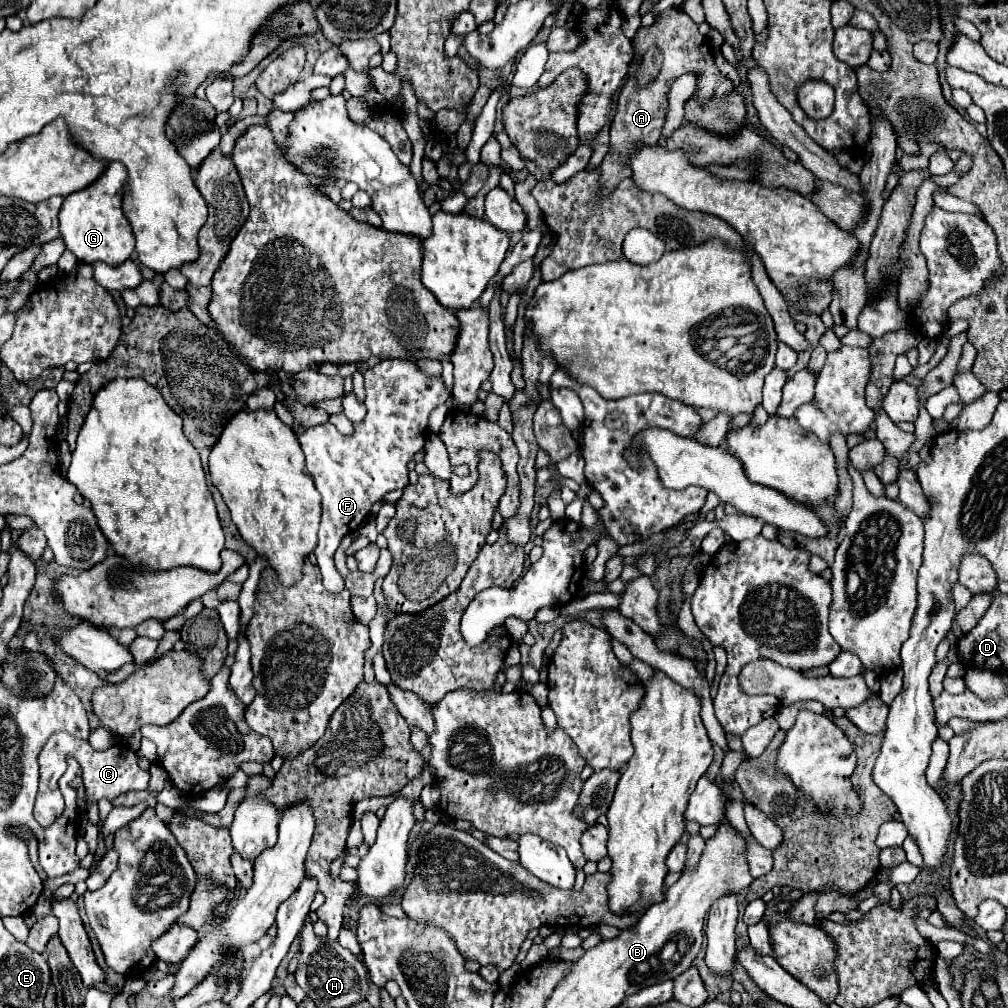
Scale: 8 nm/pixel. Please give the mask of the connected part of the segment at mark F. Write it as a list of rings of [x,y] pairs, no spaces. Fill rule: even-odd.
[[[382,360],[380,364],[364,372],[366,386],[366,418],[360,424],[354,424],[354,436],[342,436],[330,422],[308,428],[298,436],[298,442],[306,454],[306,468],[314,478],[316,490],[322,496],[322,524],[318,529],[318,544],[314,550],[317,564],[324,578],[324,588],[330,592],[344,590],[344,580],[334,566],[334,552],[338,550],[342,538],[356,530],[370,514],[374,502],[382,500],[388,492],[408,486],[408,462],[416,452],[424,448],[428,434],[428,416],[430,412],[450,398],[450,392],[444,388],[442,378],[428,378],[418,370],[416,362],[410,360]]]

